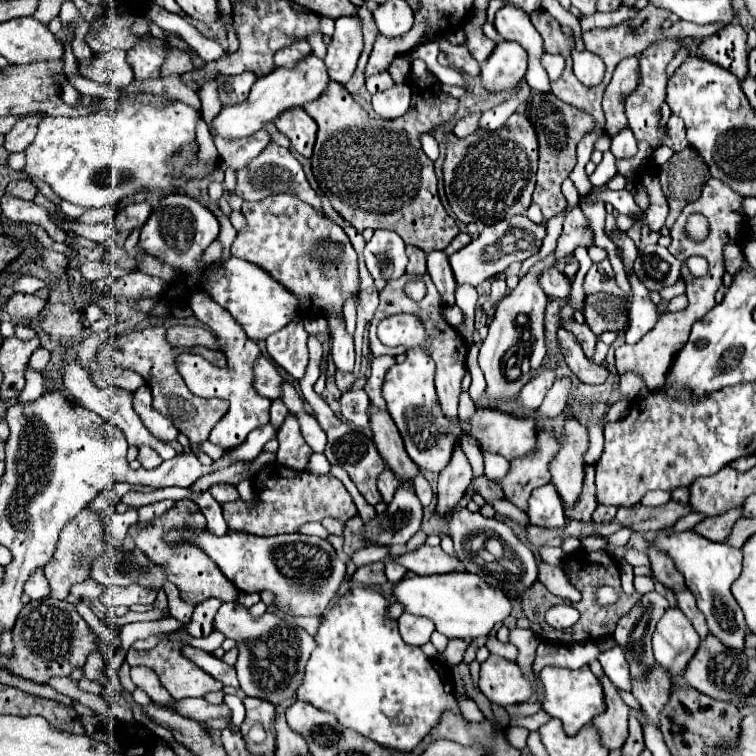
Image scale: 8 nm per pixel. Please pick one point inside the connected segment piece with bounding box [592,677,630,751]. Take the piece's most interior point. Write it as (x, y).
(612, 726)

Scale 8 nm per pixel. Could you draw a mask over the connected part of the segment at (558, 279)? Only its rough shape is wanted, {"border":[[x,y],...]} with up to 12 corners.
{"border":[[556,267],[540,273],[540,287],[548,297],[566,297],[570,279]]}

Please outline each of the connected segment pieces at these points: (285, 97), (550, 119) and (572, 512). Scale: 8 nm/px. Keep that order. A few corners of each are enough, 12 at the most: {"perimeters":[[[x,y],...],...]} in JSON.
{"perimeters":[[[310,53],[252,85],[248,101],[212,121],[226,139],[248,137],[284,109],[318,99],[324,61]],[[532,91],[524,115],[540,145],[534,203],[564,213],[560,191],[576,145],[596,123],[552,93]],[[594,465],[584,467],[580,499],[564,513],[590,523],[596,505]]]}

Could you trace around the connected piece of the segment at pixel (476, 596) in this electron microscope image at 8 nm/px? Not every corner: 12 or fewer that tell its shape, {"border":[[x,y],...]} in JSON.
{"border":[[472,573],[404,577],[392,595],[448,639],[488,635],[510,599]]}

